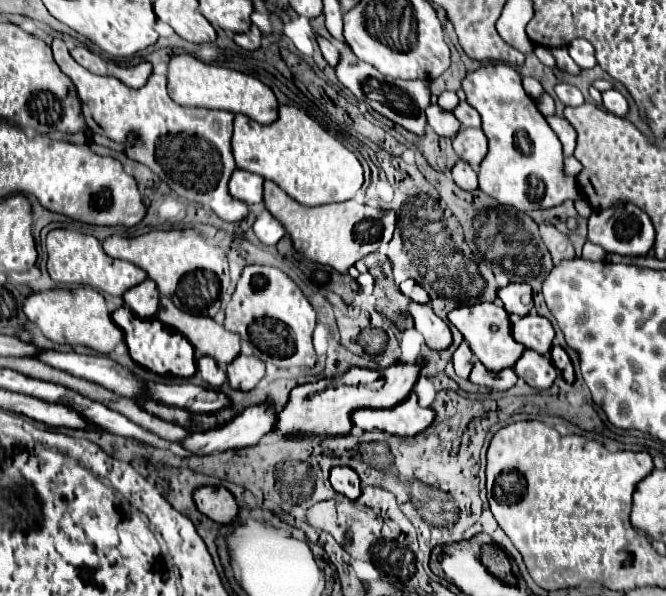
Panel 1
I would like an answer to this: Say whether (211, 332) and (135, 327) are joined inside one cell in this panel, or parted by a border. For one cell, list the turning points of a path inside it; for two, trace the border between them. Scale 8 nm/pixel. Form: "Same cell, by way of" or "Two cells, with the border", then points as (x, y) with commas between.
Two cells, with the border (156, 317), (162, 321), (162, 324), (170, 325), (170, 328), (174, 328), (175, 331), (182, 333), (195, 350)

